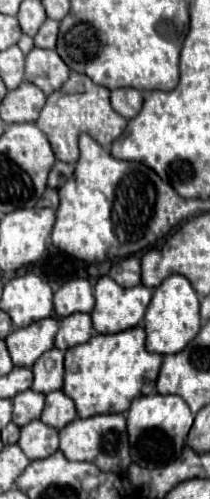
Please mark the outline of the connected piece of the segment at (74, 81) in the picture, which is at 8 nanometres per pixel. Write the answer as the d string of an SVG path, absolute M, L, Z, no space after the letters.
M71 71L69 79L61 89L47 95L47 103L37 119L37 127L47 135L55 157L71 165L79 159L77 139L81 133L89 133L99 145L109 147L123 133L125 125L127 121L109 103L109 89L95 85L87 75L75 71Z

